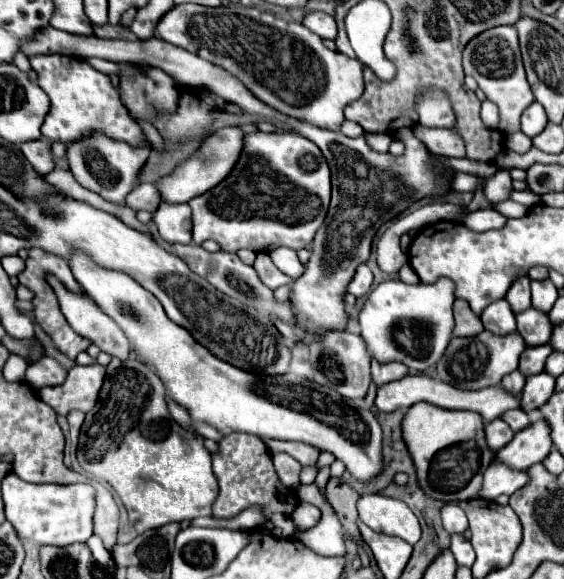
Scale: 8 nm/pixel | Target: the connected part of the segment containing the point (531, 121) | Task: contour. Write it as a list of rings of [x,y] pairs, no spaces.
[[[534,101],[530,107],[524,109],[524,113],[522,113],[522,131],[528,137],[536,137],[538,133],[542,133],[546,123],[548,123],[548,119],[546,119],[544,107],[540,103]]]

